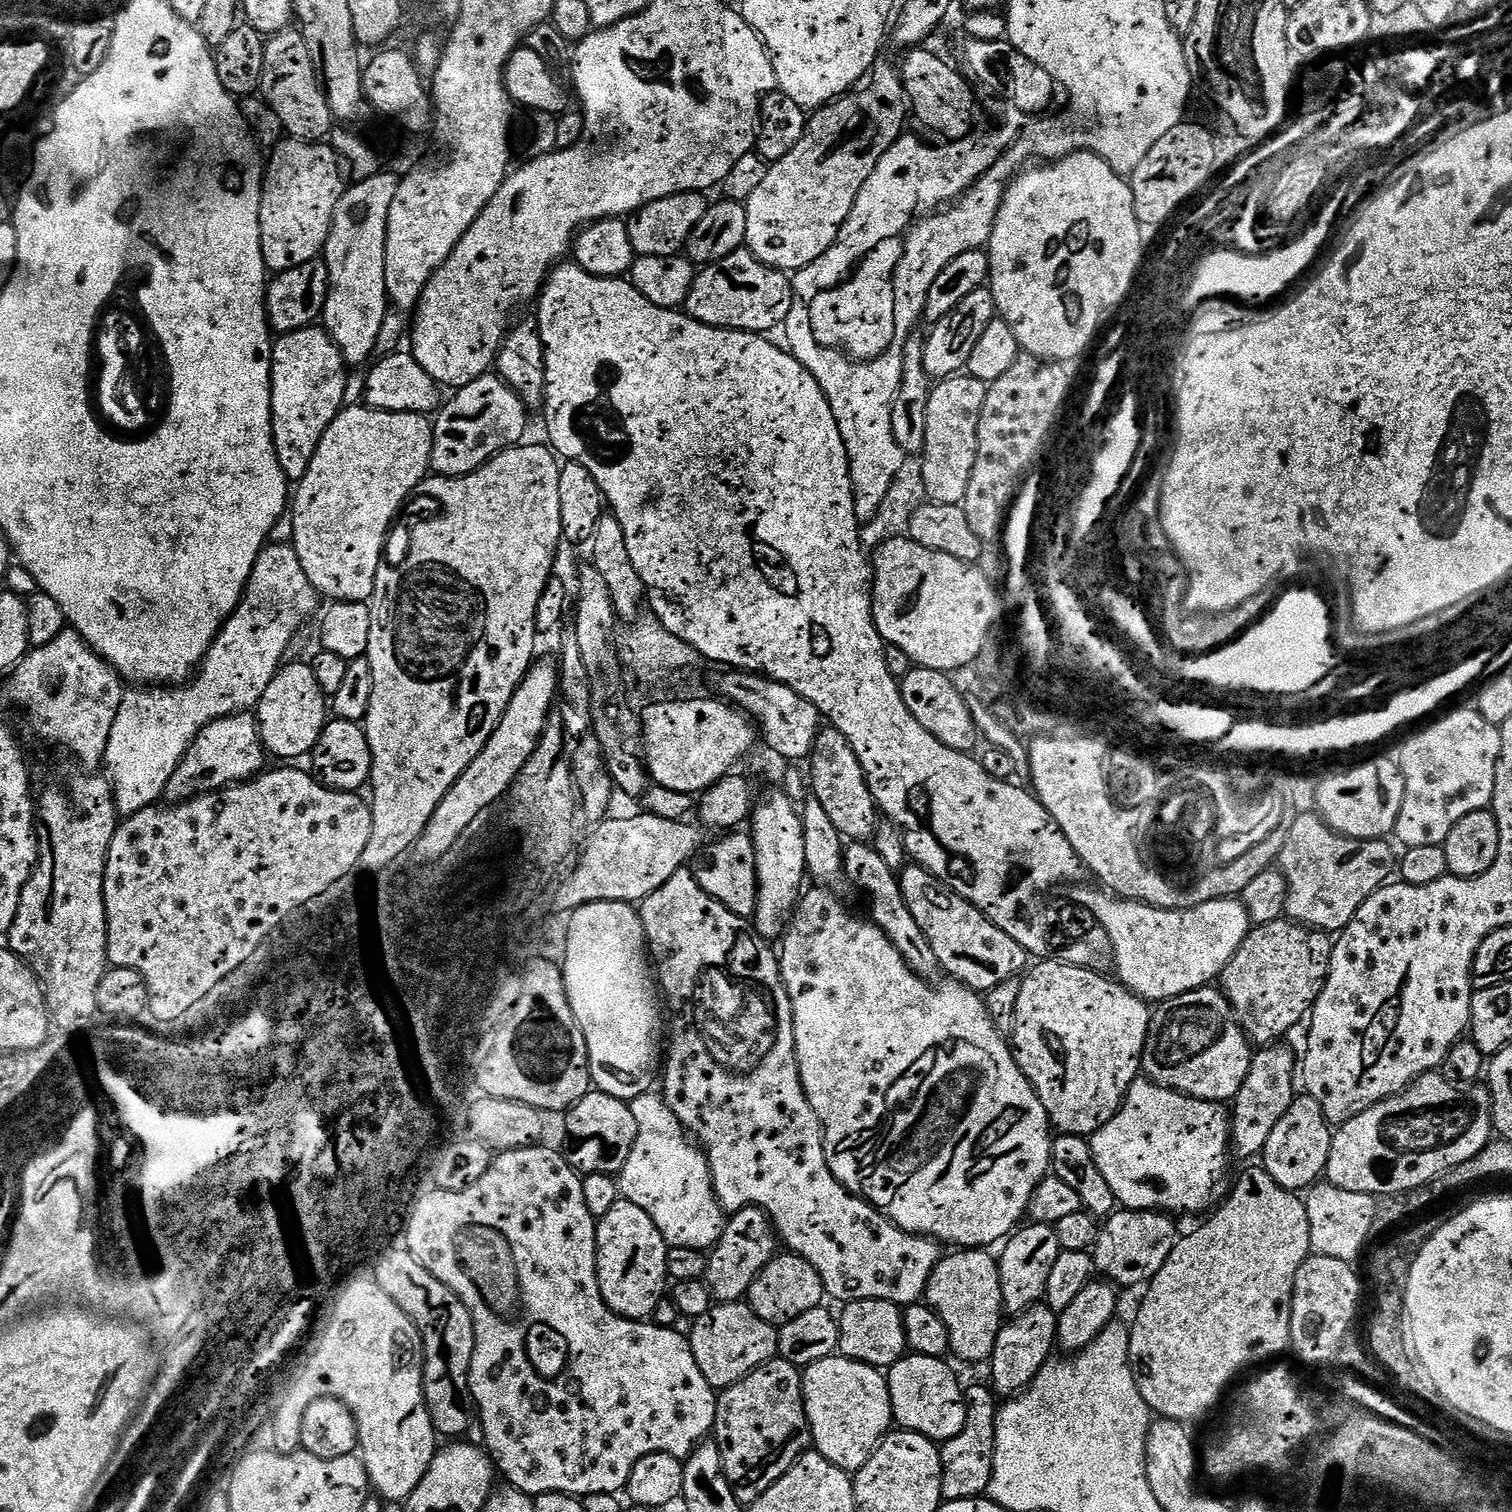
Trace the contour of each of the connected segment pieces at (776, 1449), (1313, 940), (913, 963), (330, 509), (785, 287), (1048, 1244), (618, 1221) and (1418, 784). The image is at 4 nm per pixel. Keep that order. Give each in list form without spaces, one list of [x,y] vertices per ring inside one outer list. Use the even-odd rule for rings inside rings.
[[[779,1358],[767,1360],[762,1366],[758,1366],[746,1378],[742,1378],[737,1384],[732,1384],[729,1388],[723,1389],[716,1397],[716,1426],[714,1429],[714,1439],[718,1450],[722,1454],[722,1466],[726,1478],[730,1482],[730,1486],[734,1490],[734,1498],[739,1500],[745,1506],[751,1506],[766,1490],[770,1490],[770,1486],[774,1486],[774,1482],[778,1482],[778,1478],[782,1478],[782,1474],[786,1474],[786,1470],[790,1470],[790,1466],[794,1466],[794,1462],[799,1456],[804,1455],[813,1447],[812,1431],[808,1425],[808,1411],[804,1405],[804,1378],[801,1369],[795,1368],[790,1362]]]
[[[1281,918],[1269,924],[1255,925],[1242,942],[1242,946],[1230,958],[1224,971],[1218,977],[1219,987],[1233,1006],[1238,1023],[1248,1035],[1249,1041],[1256,1046],[1272,1046],[1280,1040],[1300,1019],[1307,1017],[1316,1003],[1318,994],[1330,970],[1330,958],[1334,940],[1329,933],[1297,924]]]
[[[852,842],[843,849],[842,876],[844,880],[848,879],[858,891],[864,892],[865,898],[868,899],[869,914],[867,915],[871,923],[879,926],[886,934],[886,938],[890,938],[894,950],[902,954],[910,970],[923,980],[935,981],[937,979],[935,976],[941,975],[942,972],[938,954],[930,950],[930,942],[926,942],[926,934],[922,934],[922,926],[918,926],[914,914],[910,914],[910,906],[906,906],[906,898],[902,898],[897,873],[892,872],[890,866],[886,866],[886,862],[882,862],[882,857],[867,843]]]
[[[367,406],[342,407],[340,413],[330,422],[326,434],[322,434],[322,442],[318,442],[318,450],[314,450],[314,458],[310,458],[310,466],[306,474],[295,485],[294,495],[290,500],[290,520],[292,516],[292,537],[290,543],[296,549],[298,562],[302,562],[302,570],[306,570],[306,578],[316,587],[321,597],[329,596],[332,602],[342,600],[358,600],[368,602],[372,599],[372,591],[376,585],[376,575],[382,563],[380,555],[384,552],[384,539],[388,536],[388,527],[392,519],[400,512],[404,499],[411,492],[415,493],[421,482],[429,475],[432,463],[432,425],[433,421],[427,415],[419,412],[387,412],[381,408]]]
[[[747,246],[726,254],[713,264],[703,265],[692,280],[690,294],[684,299],[682,308],[692,319],[715,328],[733,328],[739,332],[771,333],[771,328],[779,329],[790,314],[792,305],[792,280],[789,273],[779,268],[771,268],[762,263]]]
[[[1035,1222],[1025,1223],[1019,1230],[1013,1232],[1003,1248],[1004,1253],[999,1253],[998,1256],[1000,1281],[1002,1282],[1002,1302],[1005,1313],[1009,1317],[1014,1317],[1044,1300],[1046,1282],[1050,1278],[1050,1269],[1053,1268],[1054,1262],[1058,1262],[1058,1254],[1062,1249],[1055,1227],[1051,1224]]]
[[[621,1198],[617,1204],[610,1206],[605,1216],[599,1217],[596,1225],[596,1277],[602,1298],[614,1315],[625,1316],[628,1320],[647,1321],[655,1313],[660,1301],[665,1299],[670,1284],[666,1266],[669,1247],[658,1226],[654,1226],[650,1214],[646,1214],[642,1206],[634,1206],[634,1202]]]
[[[1472,706],[1460,708],[1457,712],[1442,717],[1437,724],[1414,733],[1401,746],[1400,756],[1398,755],[1400,773],[1404,779],[1404,797],[1402,810],[1398,810],[1396,819],[1395,839],[1400,839],[1405,849],[1414,846],[1443,846],[1450,830],[1454,830],[1454,825],[1461,818],[1466,818],[1466,814],[1474,814],[1491,805],[1496,785],[1498,758],[1501,754],[1500,728],[1486,722],[1486,718],[1482,718],[1482,714],[1478,714]]]

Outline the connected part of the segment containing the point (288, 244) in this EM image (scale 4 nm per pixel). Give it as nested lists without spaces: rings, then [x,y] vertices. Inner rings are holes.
[[[285,139],[271,149],[272,157],[268,160],[268,172],[263,173],[260,189],[260,245],[264,267],[269,273],[294,270],[306,262],[317,259],[323,253],[324,243],[330,230],[336,200],[340,197],[341,161],[335,148],[324,142]]]

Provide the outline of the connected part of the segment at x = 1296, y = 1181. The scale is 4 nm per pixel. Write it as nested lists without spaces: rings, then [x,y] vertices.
[[[1297,1095],[1290,1110],[1282,1114],[1282,1122],[1278,1122],[1270,1138],[1266,1138],[1262,1166],[1270,1174],[1270,1178],[1278,1182],[1278,1186],[1297,1194],[1303,1193],[1311,1189],[1327,1173],[1333,1135],[1333,1125],[1324,1119],[1318,1102],[1314,1102],[1310,1095]]]

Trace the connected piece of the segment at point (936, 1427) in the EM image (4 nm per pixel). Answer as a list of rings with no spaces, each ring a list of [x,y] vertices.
[[[905,1354],[893,1368],[887,1369],[892,1418],[903,1431],[917,1432],[931,1440],[943,1442],[964,1429],[968,1409],[964,1405],[965,1389],[960,1388],[960,1380],[952,1373],[948,1362],[938,1356]]]

